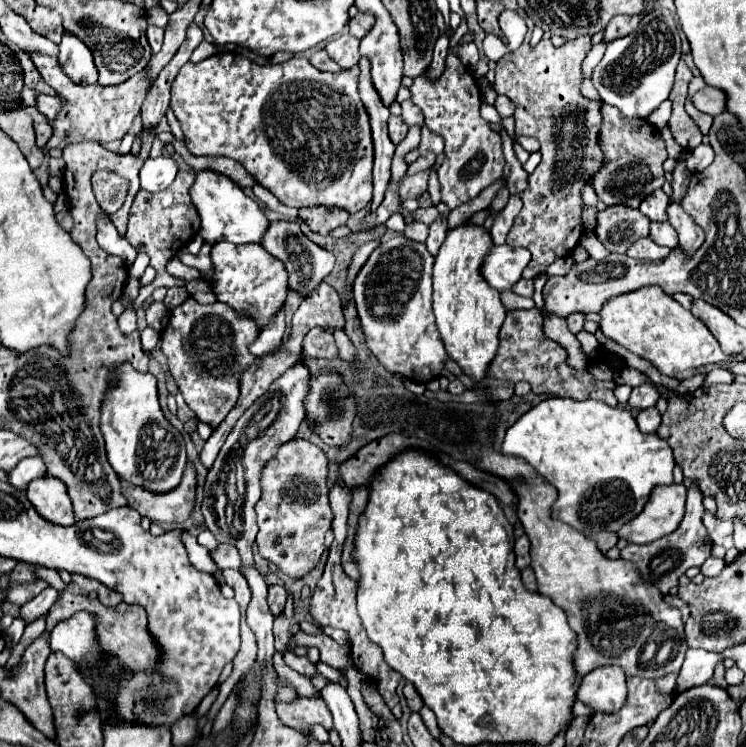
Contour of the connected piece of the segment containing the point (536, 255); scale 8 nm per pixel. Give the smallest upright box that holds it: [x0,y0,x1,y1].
[494,22,604,278]

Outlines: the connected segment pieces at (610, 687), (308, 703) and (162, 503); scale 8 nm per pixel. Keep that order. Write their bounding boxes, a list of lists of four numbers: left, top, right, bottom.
[[576,666,626,714],[276,694,332,730],[122,462,196,522]]

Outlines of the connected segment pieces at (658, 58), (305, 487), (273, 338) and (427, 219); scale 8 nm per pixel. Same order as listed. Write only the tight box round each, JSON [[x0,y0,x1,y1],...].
[[592,8,680,118],[254,438,332,578],[250,306,285,356],[413,206,440,226]]

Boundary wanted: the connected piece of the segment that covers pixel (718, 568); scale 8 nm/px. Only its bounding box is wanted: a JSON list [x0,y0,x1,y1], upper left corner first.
[700,556,726,578]

